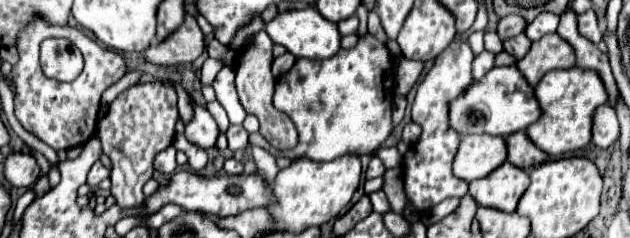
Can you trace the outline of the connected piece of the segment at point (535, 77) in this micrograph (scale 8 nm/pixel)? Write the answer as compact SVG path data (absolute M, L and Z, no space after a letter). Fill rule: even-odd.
M558 33L546 35L540 41L534 41L530 51L516 63L518 71L524 75L528 85L536 85L544 73L552 69L570 69L574 67L576 57L572 55L572 47L560 39Z

